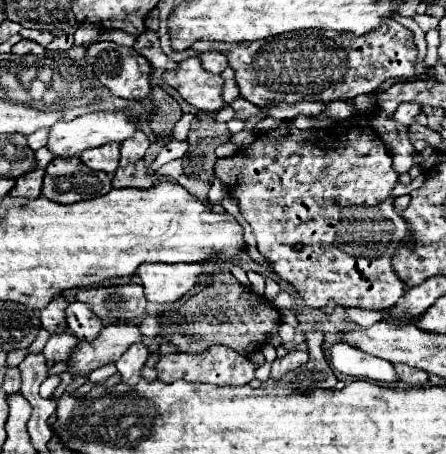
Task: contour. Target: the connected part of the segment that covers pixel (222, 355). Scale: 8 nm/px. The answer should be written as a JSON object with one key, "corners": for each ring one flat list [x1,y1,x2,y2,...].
{"corners":[[221,344,211,346,199,354,169,354,163,356,157,364,159,380,165,380,165,384,175,380,187,380,187,382,207,382,215,386,239,386,239,384,249,384,255,378,255,370,257,366,247,356]]}

